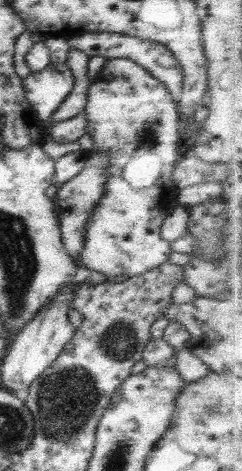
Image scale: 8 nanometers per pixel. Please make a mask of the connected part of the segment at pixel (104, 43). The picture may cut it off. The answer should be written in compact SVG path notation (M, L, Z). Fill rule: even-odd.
M81 32L68 35L67 42L71 49L77 49L88 57L100 55L109 58L128 58L147 69L170 92L171 98L176 102L181 95L183 71L174 54L165 46L155 41L140 39L139 37L125 36L110 32Z

